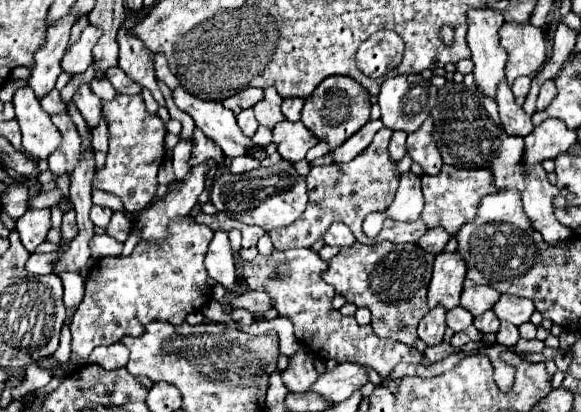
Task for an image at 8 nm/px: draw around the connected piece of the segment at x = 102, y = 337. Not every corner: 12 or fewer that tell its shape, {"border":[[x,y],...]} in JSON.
{"border":[[190,215],[160,243],[102,257],[72,353],[178,325],[212,297],[214,231]]}

